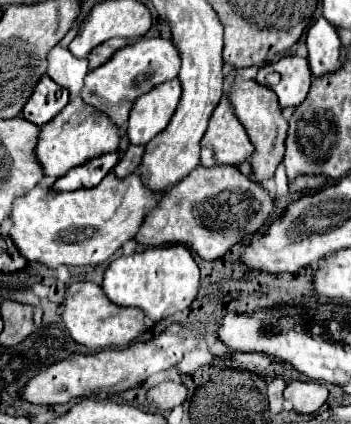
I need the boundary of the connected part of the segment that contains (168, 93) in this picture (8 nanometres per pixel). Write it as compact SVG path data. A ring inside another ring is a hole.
M173 78L155 86L151 92L139 96L133 104L127 124L127 134L131 144L147 144L159 132L163 132L177 110L181 100L181 82Z

